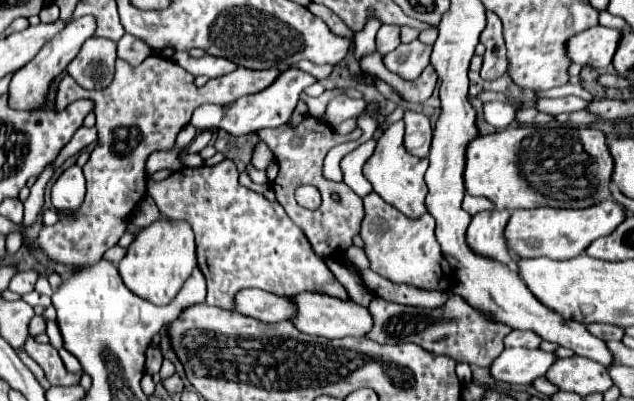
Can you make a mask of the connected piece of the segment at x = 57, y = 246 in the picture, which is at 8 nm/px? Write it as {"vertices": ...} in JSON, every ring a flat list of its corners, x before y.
{"vertices":[[148,56,140,66,130,66,124,60,116,60,116,74,114,80,108,88,104,90,84,90,82,86,78,86,74,82,74,78,70,74,64,74,64,78,58,84,56,90,56,98,54,98,54,110,62,112,68,104,76,102,76,100,92,100,94,102,94,114,96,114,96,130,98,130,98,142,96,148,90,154,90,160,84,164,84,176,86,176,86,198,82,202,82,206,74,212,70,210,58,210,58,222,54,226,44,226,40,230,38,236,38,246,44,250,44,254,54,262,62,262,62,264,76,264,76,266,90,266,102,260,102,254,116,246,116,242,120,240,120,236,126,232,128,228,128,220,130,214,134,212,134,208,138,206,138,202,146,196,146,158,150,152,154,150,162,150,162,148,172,148,174,140,178,136,178,132,190,122,192,112,200,106,200,104,230,104,234,100,238,100,240,96,248,96,254,92,264,90,266,86,270,86,278,76,278,70,248,70,248,68,236,68,234,72,208,80,204,84,204,88,198,88,194,84,194,76,190,72,186,72,182,66,178,66,176,62,172,62,170,58,162,58,162,56]]}

